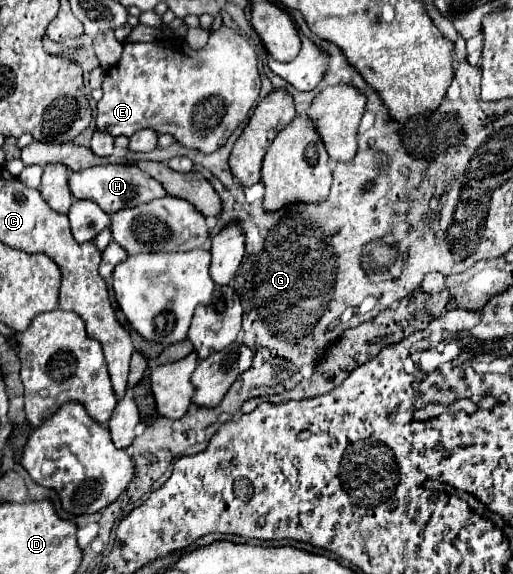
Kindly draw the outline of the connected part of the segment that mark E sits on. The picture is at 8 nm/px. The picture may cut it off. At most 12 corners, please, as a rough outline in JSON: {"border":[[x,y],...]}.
{"border":[[229,27],[123,43],[97,131],[223,147],[259,97]]}

